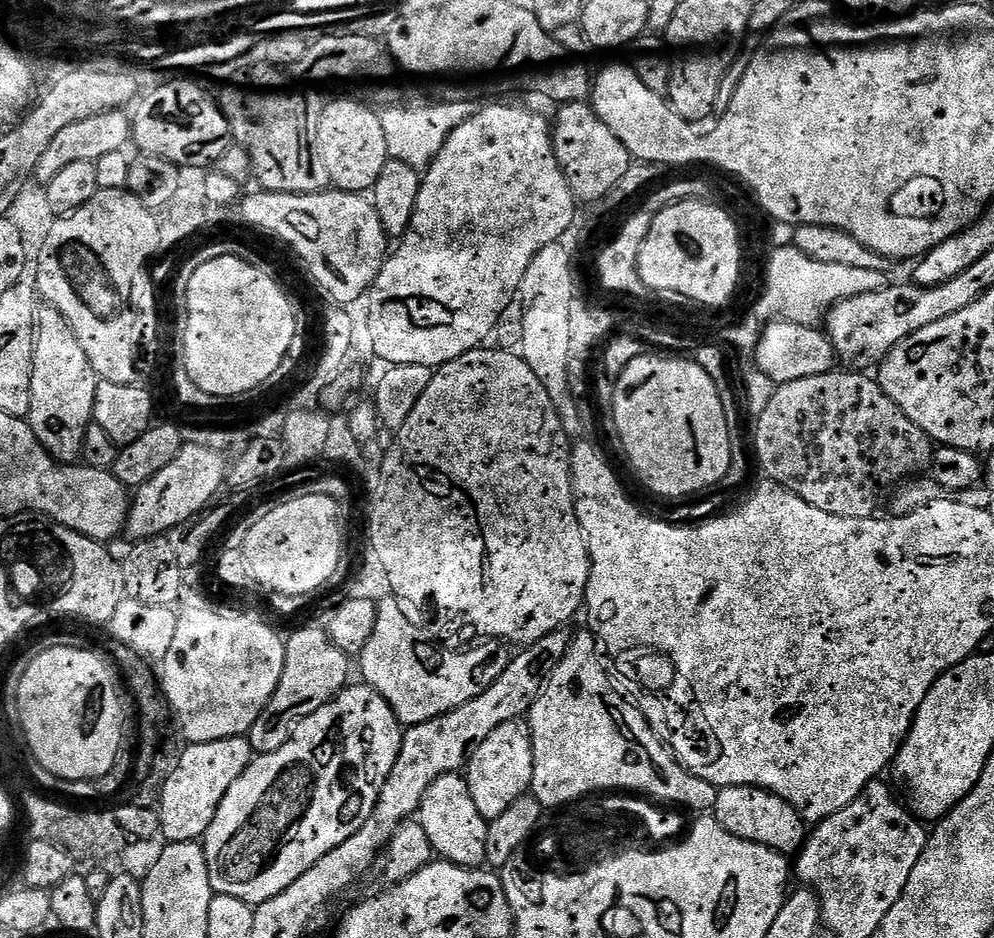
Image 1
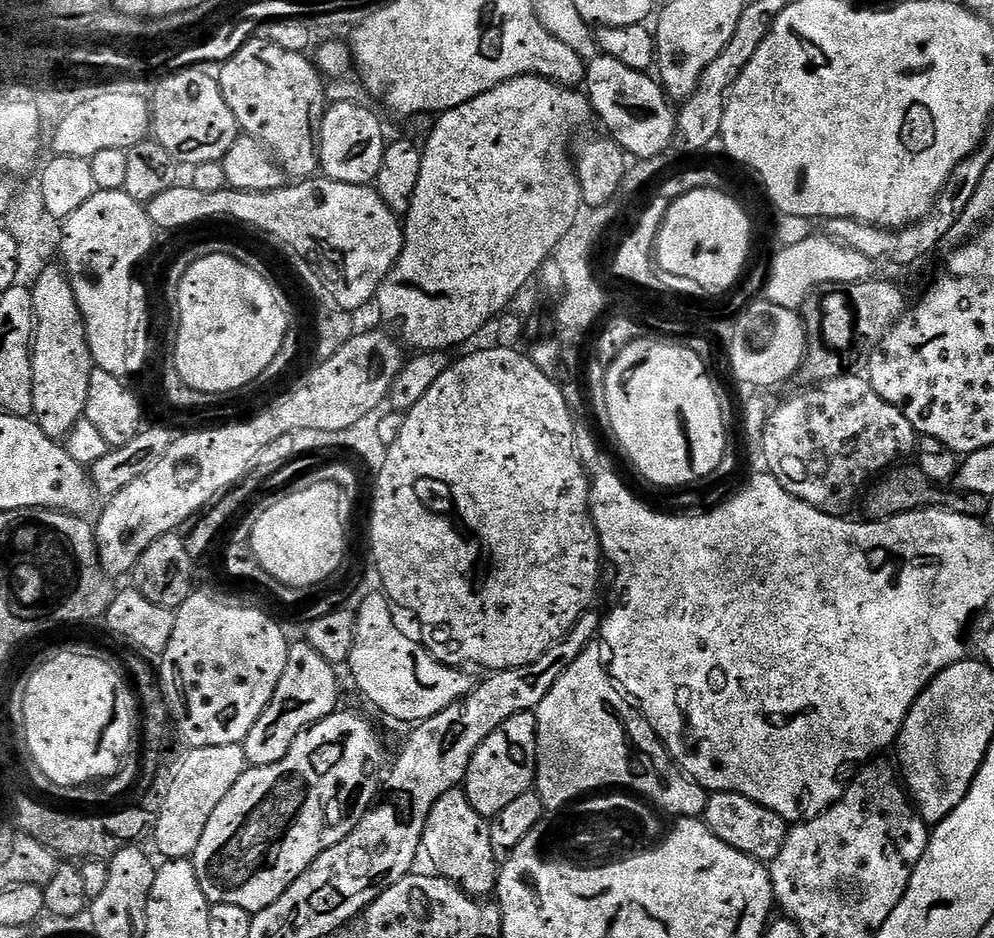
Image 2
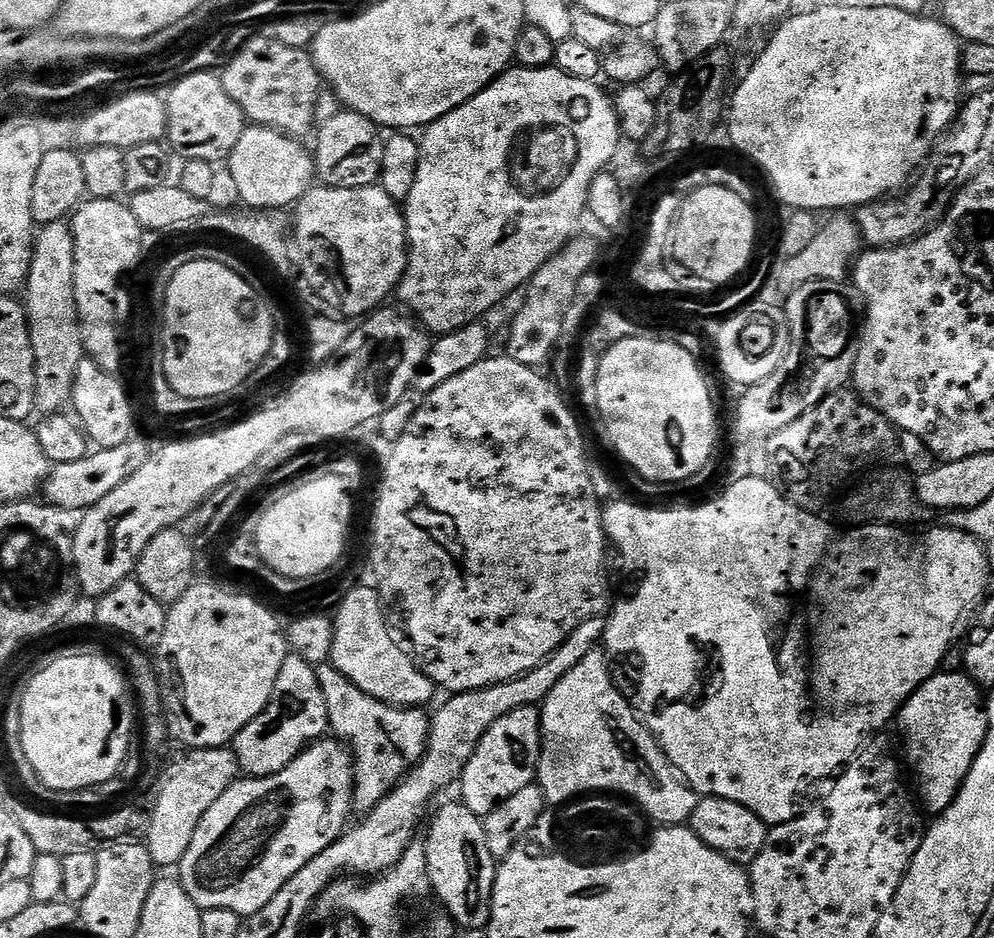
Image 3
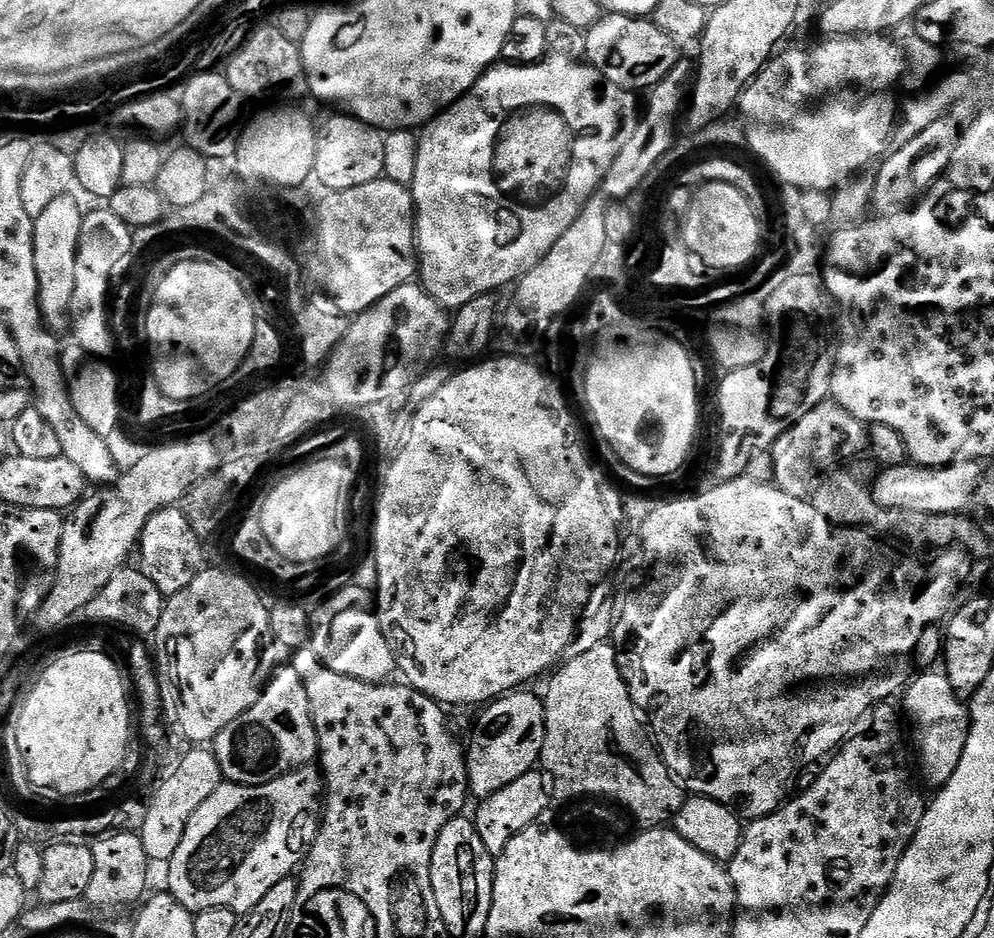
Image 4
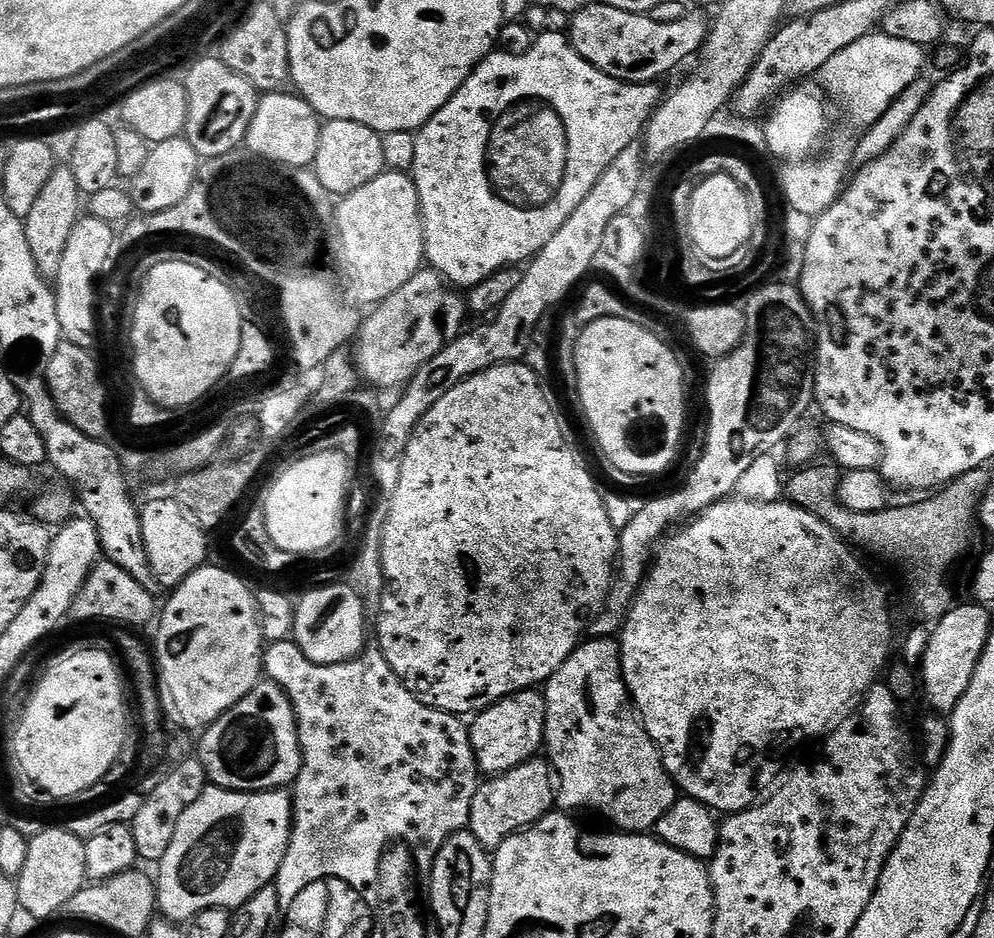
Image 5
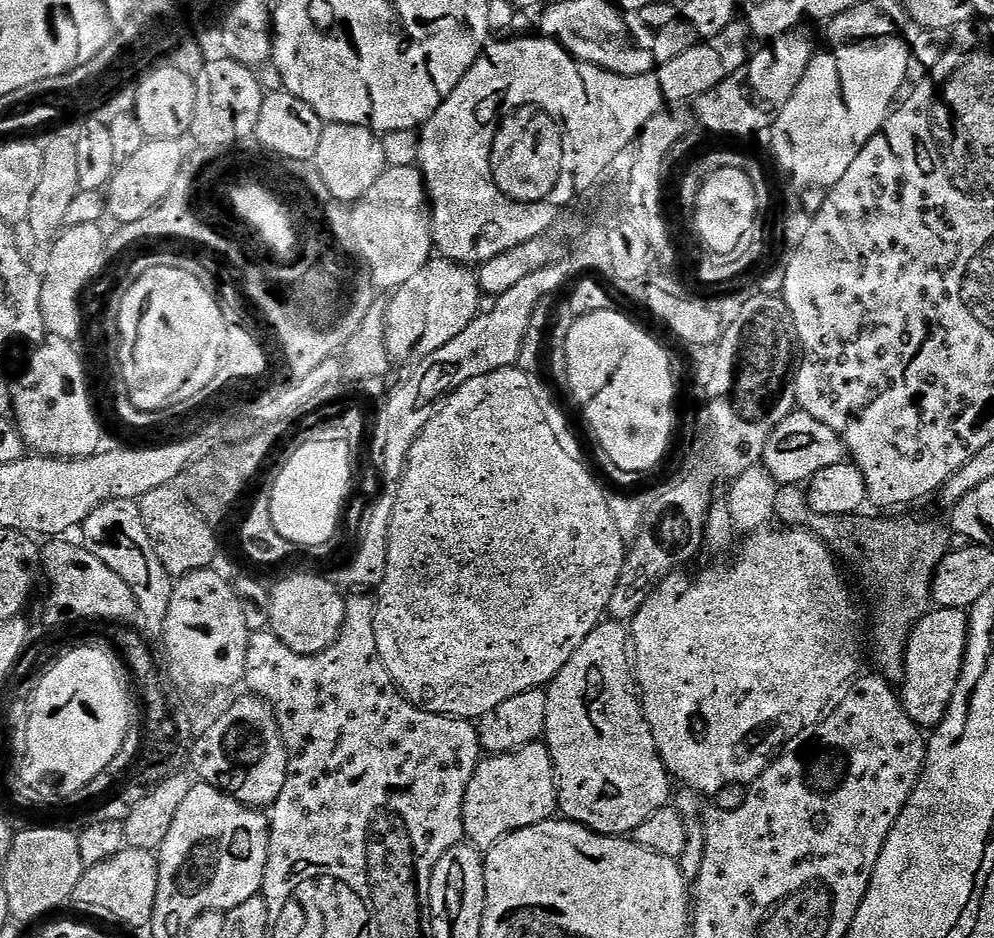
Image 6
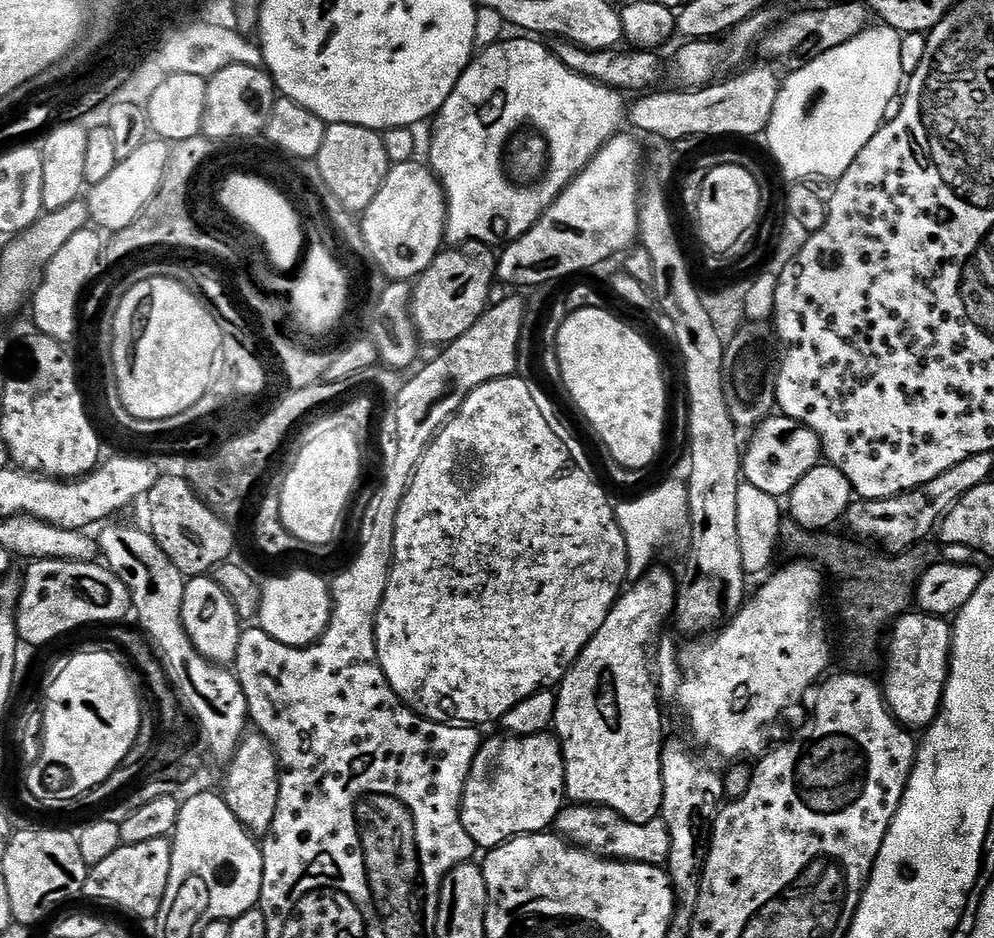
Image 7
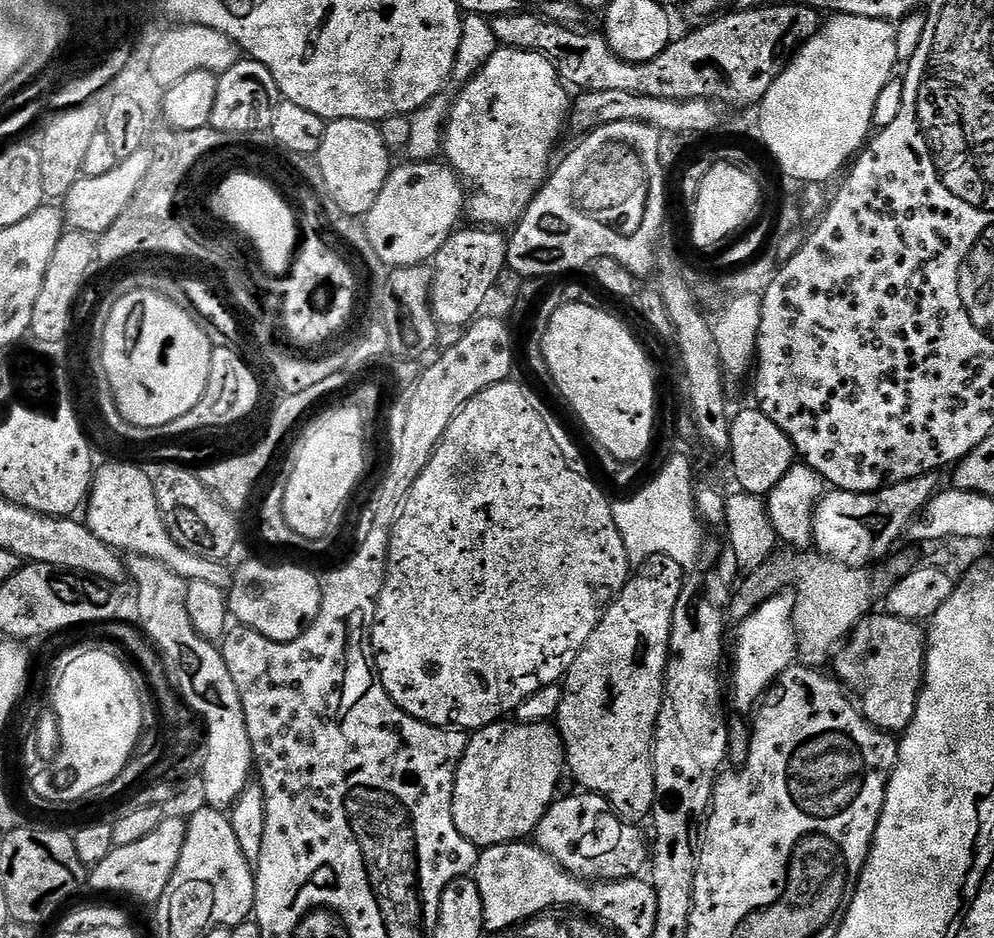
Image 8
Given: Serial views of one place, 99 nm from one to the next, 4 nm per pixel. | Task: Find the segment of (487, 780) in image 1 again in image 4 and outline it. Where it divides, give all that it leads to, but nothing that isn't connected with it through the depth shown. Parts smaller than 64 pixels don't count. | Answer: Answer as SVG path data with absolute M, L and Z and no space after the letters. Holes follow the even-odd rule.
M517 690L508 692L499 700L493 700L483 709L480 721L476 724L476 733L472 741L466 744L466 759L468 761L468 790L473 797L483 798L496 794L502 786L508 786L522 774L533 771L540 764L540 755L544 749L544 735L546 734L546 714L544 701L539 695L528 692L532 690Z

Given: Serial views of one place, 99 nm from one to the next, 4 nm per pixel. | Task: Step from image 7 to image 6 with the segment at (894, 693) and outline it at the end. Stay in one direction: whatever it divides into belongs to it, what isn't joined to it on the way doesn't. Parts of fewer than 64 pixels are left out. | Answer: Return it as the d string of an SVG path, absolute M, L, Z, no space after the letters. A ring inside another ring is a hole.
M936 608L923 616L910 634L902 699L910 718L921 730L935 730L954 698L968 649L968 617L962 608Z

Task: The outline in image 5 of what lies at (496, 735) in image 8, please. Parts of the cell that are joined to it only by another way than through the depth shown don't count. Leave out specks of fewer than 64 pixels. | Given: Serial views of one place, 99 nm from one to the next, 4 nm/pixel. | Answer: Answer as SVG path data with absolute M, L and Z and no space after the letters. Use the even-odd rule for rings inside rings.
M533 758L501 776L485 779L474 794L468 828L484 849L495 850L507 836L539 822L554 808L554 776L547 759Z

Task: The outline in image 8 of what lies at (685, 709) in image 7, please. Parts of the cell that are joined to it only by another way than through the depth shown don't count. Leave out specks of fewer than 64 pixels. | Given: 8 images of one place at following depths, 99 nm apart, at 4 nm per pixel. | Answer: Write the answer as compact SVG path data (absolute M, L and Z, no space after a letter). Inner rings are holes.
M792 594L771 596L765 604L752 611L745 620L739 621L740 637L736 640L736 665L732 668L732 700L740 712L751 713L763 701L766 693L787 668L798 660L798 628L792 618L796 598Z

